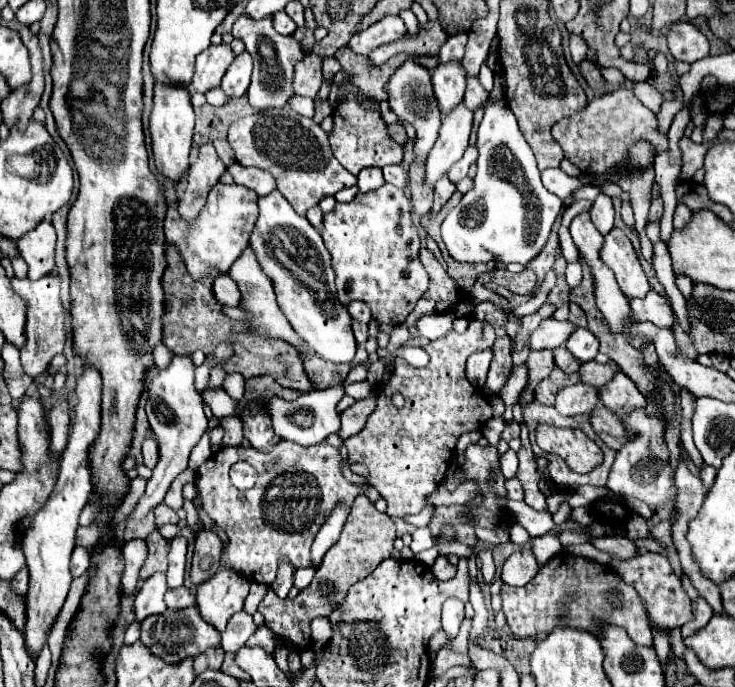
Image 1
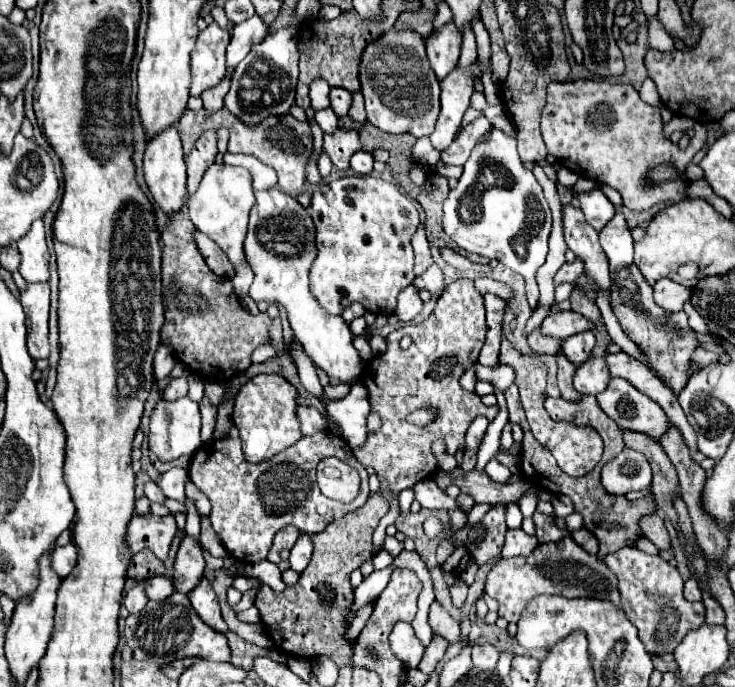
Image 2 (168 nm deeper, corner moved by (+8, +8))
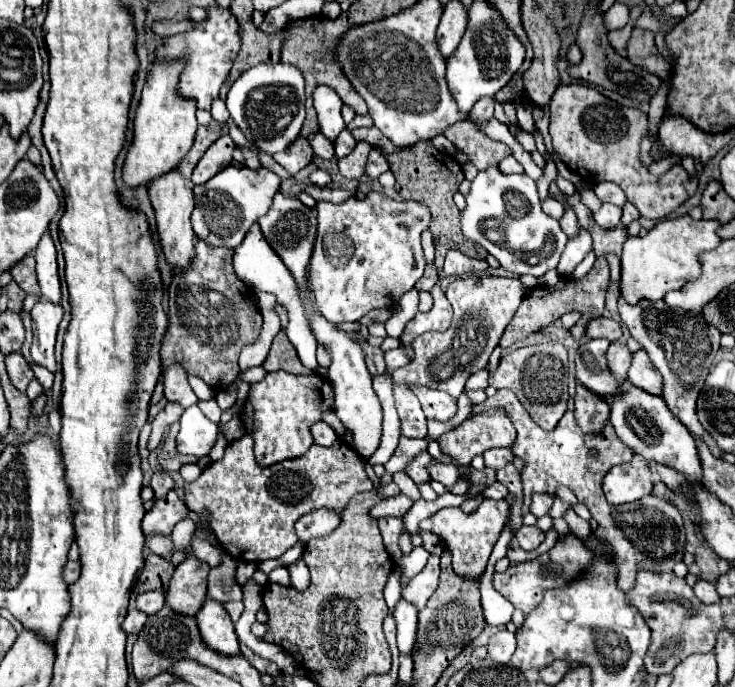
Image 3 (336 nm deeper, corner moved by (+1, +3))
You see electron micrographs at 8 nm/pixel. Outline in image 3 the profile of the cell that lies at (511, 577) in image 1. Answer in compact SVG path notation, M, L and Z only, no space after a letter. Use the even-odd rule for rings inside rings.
M521 526L521 530L517 532L517 540L523 550L531 552L545 540L545 534L541 530L537 530L537 526Z

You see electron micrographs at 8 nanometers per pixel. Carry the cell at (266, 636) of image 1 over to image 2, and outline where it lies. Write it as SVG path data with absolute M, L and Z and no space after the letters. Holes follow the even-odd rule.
M228 631L226 633L228 641L230 641L230 649L232 649L232 665L236 667L242 667L246 671L250 671L254 667L254 659L260 657L260 655L272 655L268 649L262 649L262 647L256 647L244 639L240 639L236 633Z

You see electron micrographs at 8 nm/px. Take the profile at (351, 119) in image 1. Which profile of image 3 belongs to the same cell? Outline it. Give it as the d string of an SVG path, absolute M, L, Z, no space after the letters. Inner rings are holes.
M357 142L357 146L353 148L351 154L339 158L339 172L349 180L351 178L361 178L369 150L371 150L371 146L367 142Z

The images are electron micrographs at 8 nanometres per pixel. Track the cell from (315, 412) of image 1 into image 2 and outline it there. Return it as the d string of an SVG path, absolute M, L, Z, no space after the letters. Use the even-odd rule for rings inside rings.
M298 407L298 419L302 423L302 433L304 435L314 435L318 431L328 429L326 417L314 407Z

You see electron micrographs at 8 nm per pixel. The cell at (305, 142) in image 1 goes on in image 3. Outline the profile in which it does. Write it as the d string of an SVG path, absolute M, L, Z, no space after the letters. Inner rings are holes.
M299 136L293 144L287 146L287 150L273 154L273 160L281 164L291 176L295 176L299 170L303 170L313 160L313 150L307 142L307 138Z

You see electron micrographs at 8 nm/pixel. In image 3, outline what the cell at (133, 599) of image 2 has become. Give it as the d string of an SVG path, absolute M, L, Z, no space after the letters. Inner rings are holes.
M137 608L135 610L129 610L129 614L127 614L125 622L123 622L123 630L127 634L137 634L143 628L145 622L147 622L147 614L145 612L139 612Z

